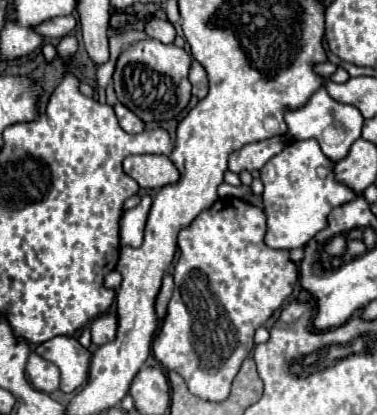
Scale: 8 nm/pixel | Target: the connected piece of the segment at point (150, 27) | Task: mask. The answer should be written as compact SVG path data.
M150 17L144 31L148 33L148 37L154 37L154 39L158 39L162 43L172 43L174 37L176 37L176 31L170 25L170 21L158 19L158 17Z

